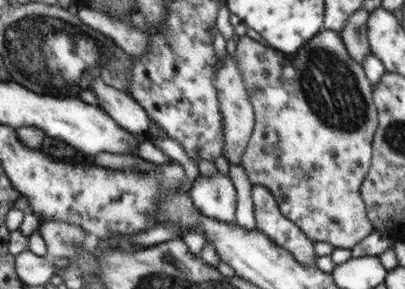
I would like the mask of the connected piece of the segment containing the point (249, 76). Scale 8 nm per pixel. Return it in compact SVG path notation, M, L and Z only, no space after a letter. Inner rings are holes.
M323 29L323 32L317 32L317 38L311 38L311 42L305 42L305 46L301 46L301 49L297 50L297 54L289 53L289 56L285 52L251 40L247 35L237 37L236 43L235 60L237 60L237 67L241 71L245 89L249 93L249 98L254 109L253 134L249 139L248 147L244 152L242 163L240 164L248 174L249 181L253 186L259 185L267 188L271 192L271 195L276 198L281 214L284 214L291 222L299 226L309 240L329 243L333 248L353 248L358 242L361 242L361 240L375 230L371 221L368 219L366 206L360 194L361 184L370 169L372 161L371 148L373 148L374 134L377 130L377 110L372 97L372 86L366 78L362 66L351 59L343 44L342 36L334 30ZM285 66L291 66L295 70L295 74L291 78L287 78L283 74Z

